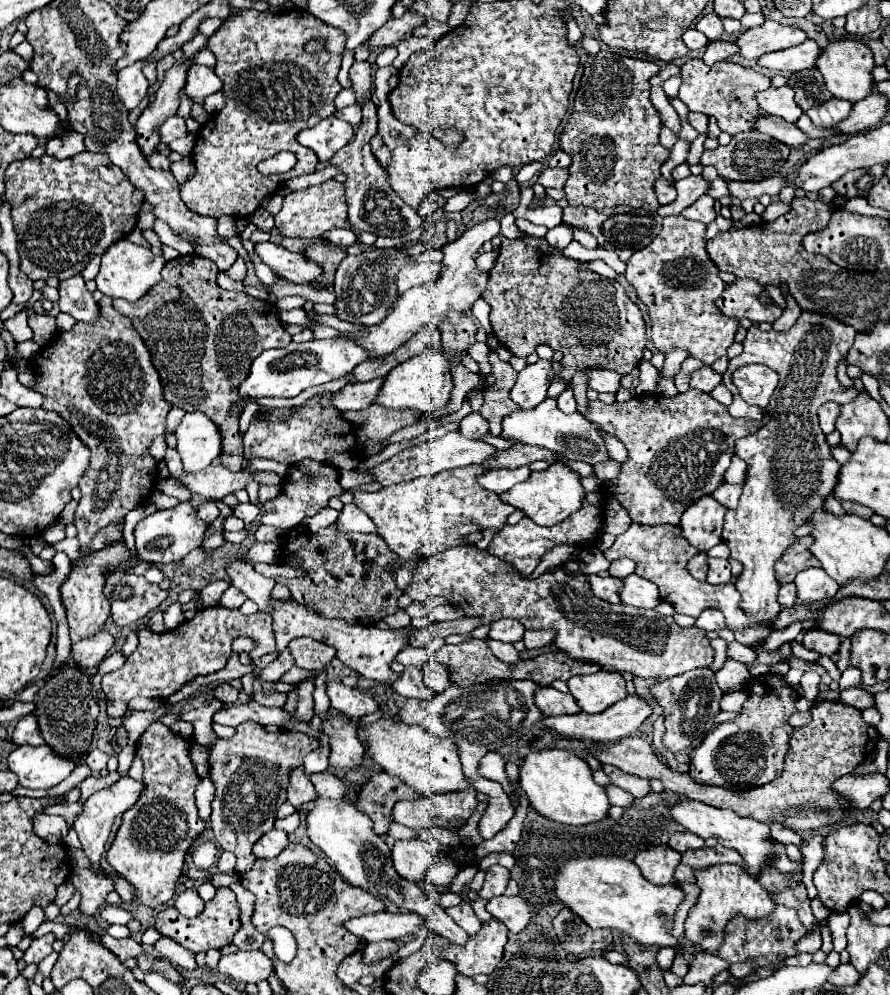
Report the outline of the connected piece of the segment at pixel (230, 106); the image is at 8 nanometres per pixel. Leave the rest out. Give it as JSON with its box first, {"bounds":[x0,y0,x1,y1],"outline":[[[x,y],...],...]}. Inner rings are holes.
{"bounds":[180,7,346,217],"outline":[[[292,7],[278,13],[262,13],[256,9],[230,11],[222,27],[206,43],[206,49],[210,49],[216,55],[216,75],[224,83],[222,93],[226,97],[226,105],[218,115],[210,117],[202,125],[196,137],[196,145],[192,149],[192,161],[194,161],[196,173],[180,189],[180,197],[188,209],[208,217],[222,217],[222,215],[250,217],[262,205],[266,197],[274,195],[280,189],[284,181],[312,173],[316,169],[318,159],[314,157],[314,151],[310,151],[308,147],[302,147],[296,141],[296,135],[304,129],[314,127],[324,117],[336,111],[334,99],[342,89],[336,81],[336,73],[340,71],[344,45],[346,45],[346,33],[342,29],[326,25],[312,13],[306,13],[304,9]],[[310,37],[326,37],[328,51],[320,51],[318,55],[308,55],[302,47]],[[278,151],[292,151],[298,157],[296,167],[288,171],[286,175],[282,175],[286,179],[280,179],[278,175],[258,173],[256,163],[276,155]]]}

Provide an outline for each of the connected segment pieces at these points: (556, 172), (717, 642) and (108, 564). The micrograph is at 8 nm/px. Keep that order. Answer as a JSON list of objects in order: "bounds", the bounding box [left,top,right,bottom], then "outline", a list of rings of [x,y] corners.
[{"bounds":[538,169,568,189],"outline":[[[544,169],[540,175],[538,175],[538,183],[544,187],[544,189],[550,189],[550,187],[558,187],[562,189],[568,181],[568,171],[566,169]]]},{"bounds":[710,639,728,671],"outline":[[[714,639],[712,641],[712,647],[714,647],[714,651],[716,651],[716,659],[714,659],[714,665],[710,667],[712,671],[716,671],[716,669],[720,669],[722,667],[722,663],[726,661],[726,651],[728,651],[728,643],[724,641],[724,639]]]},{"bounds":[60,541,130,641],"outline":[[[114,541],[112,545],[108,545],[100,551],[80,553],[80,557],[72,563],[72,571],[60,587],[62,605],[68,613],[68,625],[70,625],[72,641],[80,641],[80,639],[84,639],[88,635],[94,635],[100,629],[104,629],[104,621],[110,613],[110,601],[106,601],[106,595],[102,593],[102,587],[106,583],[106,573],[110,569],[116,569],[116,567],[124,565],[128,559],[130,559],[128,545],[124,541]]]}]

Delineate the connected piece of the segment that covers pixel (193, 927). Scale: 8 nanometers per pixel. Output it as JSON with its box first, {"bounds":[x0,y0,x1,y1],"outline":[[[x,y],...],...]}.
{"bounds":[156,887,240,953],"outline":[[[218,887],[216,889],[216,897],[212,901],[208,901],[204,905],[204,911],[198,917],[194,917],[194,919],[182,917],[174,907],[162,909],[158,913],[158,917],[156,917],[156,929],[162,935],[166,935],[166,937],[174,937],[174,941],[178,941],[180,945],[184,945],[192,953],[208,951],[208,949],[222,949],[226,945],[230,945],[234,933],[238,931],[238,927],[240,927],[238,905],[236,905],[234,893],[228,887]]]}

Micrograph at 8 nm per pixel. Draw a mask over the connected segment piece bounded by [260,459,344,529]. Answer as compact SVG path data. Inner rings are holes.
M306 459L306 461L300 461L298 465L292 465L288 469L286 479L284 479L284 491L276 499L264 503L264 511L260 515L260 521L264 525L292 529L298 523L302 523L304 519L314 517L320 509L328 507L328 501L332 497L340 497L344 493L344 489L338 483L338 475L340 473L336 467L330 467L326 463L316 463L312 459Z

